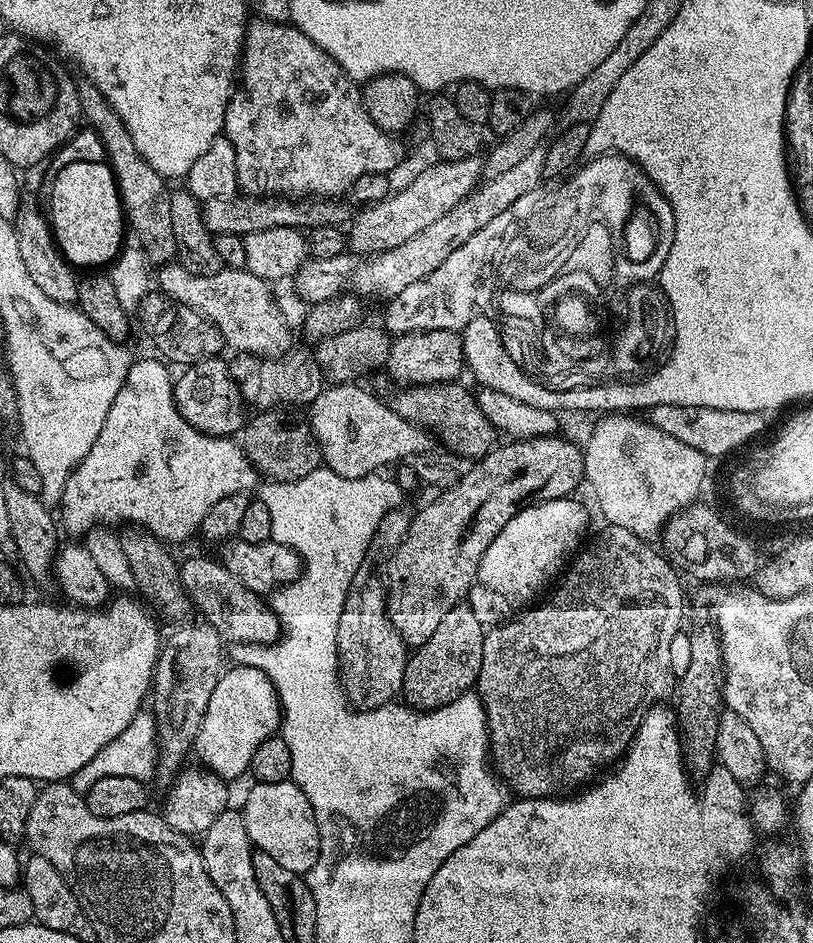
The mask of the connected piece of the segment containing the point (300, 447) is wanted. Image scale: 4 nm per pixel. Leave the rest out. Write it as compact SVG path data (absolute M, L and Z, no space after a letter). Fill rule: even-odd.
M287 407L266 408L255 413L256 417L249 419L238 433L238 443L247 454L248 460L255 466L257 473L269 481L281 484L294 482L298 478L306 478L310 470L321 467L322 457L316 435L312 433L312 425L307 419L299 416L299 411L289 410Z

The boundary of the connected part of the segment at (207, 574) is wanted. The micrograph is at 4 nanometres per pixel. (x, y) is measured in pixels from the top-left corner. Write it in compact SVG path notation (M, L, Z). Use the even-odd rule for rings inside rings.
M219 559L216 560L188 560L180 564L182 588L192 601L195 611L205 621L212 624L225 641L236 640L241 644L275 644L282 635L281 621L267 603L262 601L261 593L250 590L238 582L226 570L226 566Z

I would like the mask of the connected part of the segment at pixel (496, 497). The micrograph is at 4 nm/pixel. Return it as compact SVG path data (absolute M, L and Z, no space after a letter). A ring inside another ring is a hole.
M560 434L531 436L529 440L513 439L508 442L512 444L501 443L493 447L491 452L475 461L456 484L436 494L420 513L412 516L406 538L391 557L392 576L396 581L387 585L388 618L408 646L425 644L434 630L438 630L442 618L446 618L454 606L465 603L478 574L482 554L490 550L490 542L498 538L502 526L506 526L514 514L533 502L571 497L580 480L582 484L585 474L581 445L571 444L562 437Z

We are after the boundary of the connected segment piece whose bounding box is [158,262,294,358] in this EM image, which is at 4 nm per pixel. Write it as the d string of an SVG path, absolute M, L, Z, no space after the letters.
M173 262L159 269L159 291L172 300L190 306L198 314L216 324L225 345L236 352L248 352L251 356L275 358L293 351L293 329L288 327L280 313L277 297L272 296L269 281L250 274L243 268L225 268L203 276L186 270L183 264Z

